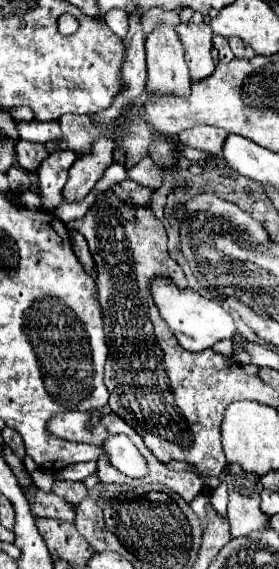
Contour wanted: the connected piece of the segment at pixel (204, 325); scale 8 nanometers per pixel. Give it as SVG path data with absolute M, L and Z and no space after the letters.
M155 277L151 281L151 297L159 309L159 315L171 327L179 345L187 351L197 353L197 351L209 349L213 343L217 343L221 339L231 339L235 333L235 323L233 323L231 315L221 305L199 295L197 291L193 291L189 287L179 289L171 279Z

